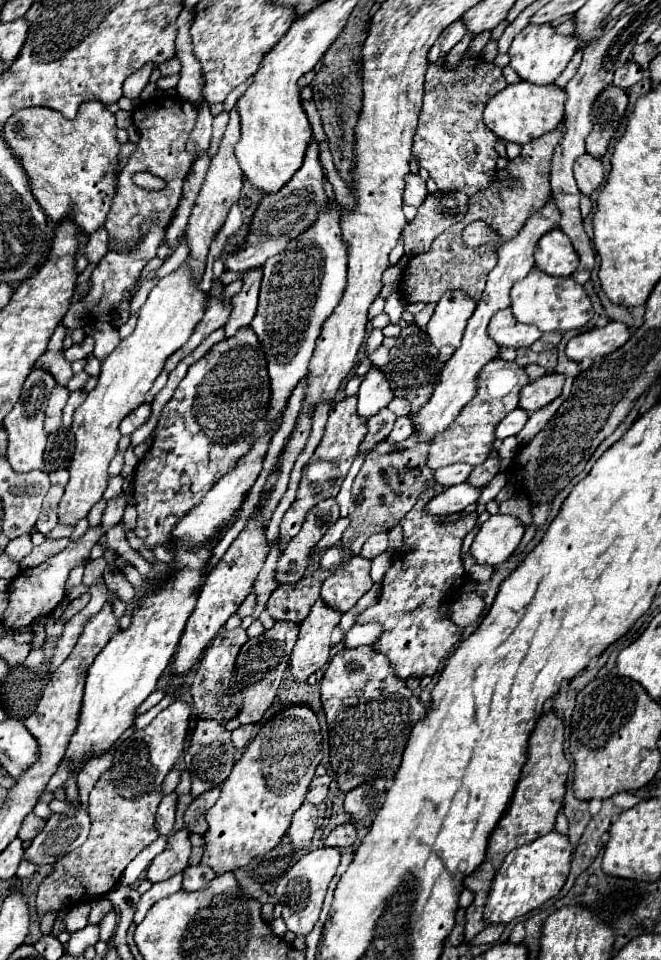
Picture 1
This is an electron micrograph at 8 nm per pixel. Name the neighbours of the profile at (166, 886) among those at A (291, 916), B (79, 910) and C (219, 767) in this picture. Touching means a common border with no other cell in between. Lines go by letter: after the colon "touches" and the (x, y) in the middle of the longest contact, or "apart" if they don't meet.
A: apart
B: apart
C: apart

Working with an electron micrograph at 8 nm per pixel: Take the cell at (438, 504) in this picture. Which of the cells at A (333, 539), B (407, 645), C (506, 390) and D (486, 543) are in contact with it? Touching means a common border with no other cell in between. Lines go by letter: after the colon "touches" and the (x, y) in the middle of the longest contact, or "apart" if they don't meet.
A: apart
B: touches (430, 500)
C: touches (456, 484)
D: apart

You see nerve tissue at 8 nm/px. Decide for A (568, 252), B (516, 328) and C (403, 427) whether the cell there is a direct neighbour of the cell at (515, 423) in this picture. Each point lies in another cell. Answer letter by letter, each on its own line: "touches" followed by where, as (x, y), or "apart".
A: apart
B: apart
C: apart

